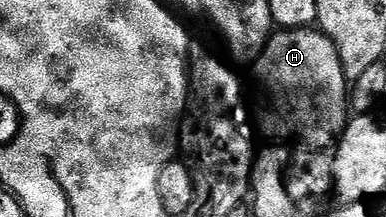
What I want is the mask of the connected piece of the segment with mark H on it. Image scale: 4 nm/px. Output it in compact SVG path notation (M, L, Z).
M314 27L288 28L276 31L258 56L255 77L251 80L251 96L259 115L260 134L272 136L275 142L298 142L311 150L330 149L342 136L349 119L349 77L339 61L335 43Z

